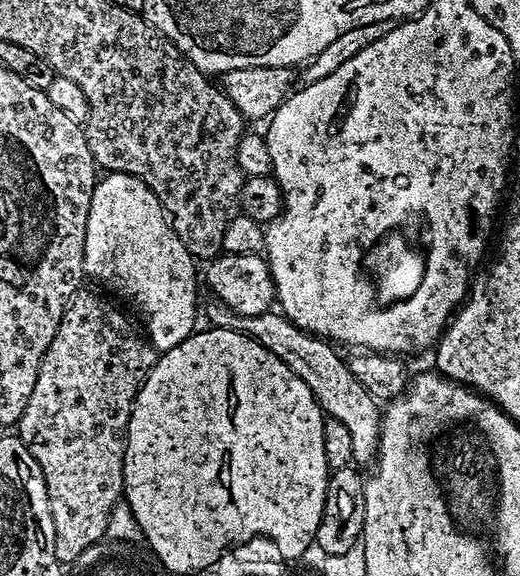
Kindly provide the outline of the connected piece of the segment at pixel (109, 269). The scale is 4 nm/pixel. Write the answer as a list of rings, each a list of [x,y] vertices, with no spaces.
[[[107,172],[96,181],[89,200],[89,220],[85,224],[85,256],[83,268],[88,279],[104,282],[116,299],[132,302],[147,321],[146,337],[156,351],[177,348],[197,329],[195,323],[195,266],[196,259],[181,244],[171,228],[171,223],[157,200],[157,196],[140,178],[128,174]]]

